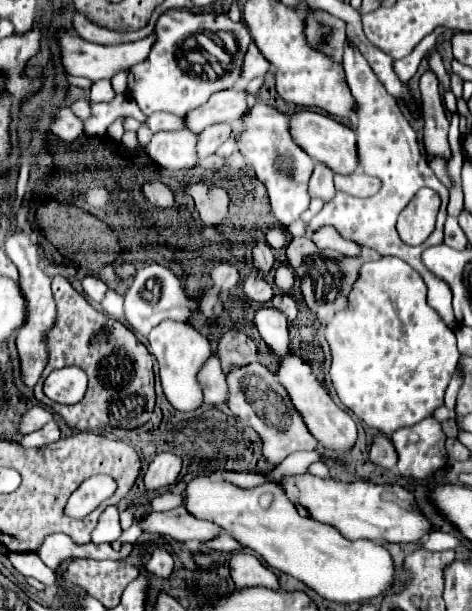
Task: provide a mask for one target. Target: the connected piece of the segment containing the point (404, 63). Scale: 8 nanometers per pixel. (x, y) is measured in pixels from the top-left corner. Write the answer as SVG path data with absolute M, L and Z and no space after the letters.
M436 28L436 32L428 34L408 56L404 56L404 58L400 58L400 60L394 62L396 76L398 76L402 82L408 82L408 80L416 74L416 70L418 70L424 54L436 46L436 38L438 38L442 32L444 32L444 28Z

